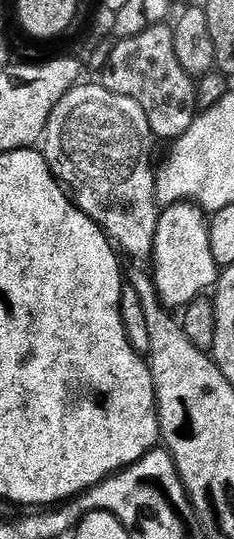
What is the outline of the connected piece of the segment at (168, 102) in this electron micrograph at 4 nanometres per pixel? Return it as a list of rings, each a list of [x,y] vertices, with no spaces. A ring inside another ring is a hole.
[[[160,25],[151,26],[139,36],[120,38],[105,68],[106,86],[113,93],[137,101],[137,105],[145,109],[151,132],[159,141],[174,141],[182,137],[189,125],[193,125],[197,114],[196,80],[185,73],[185,69],[181,69],[181,61],[177,61],[177,49],[173,49],[174,36],[175,32],[170,26]]]

